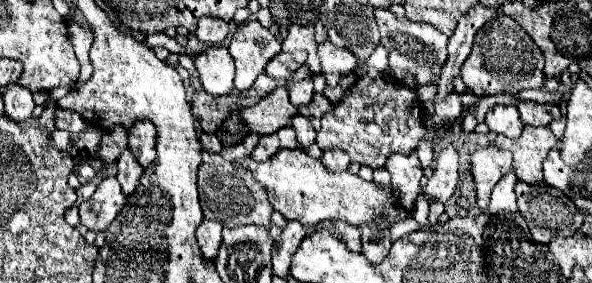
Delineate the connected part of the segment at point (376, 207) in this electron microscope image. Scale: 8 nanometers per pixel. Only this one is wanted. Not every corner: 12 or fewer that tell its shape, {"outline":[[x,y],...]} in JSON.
{"outline":[[300,148],[248,168],[284,218],[408,220],[396,190],[328,172]]}

